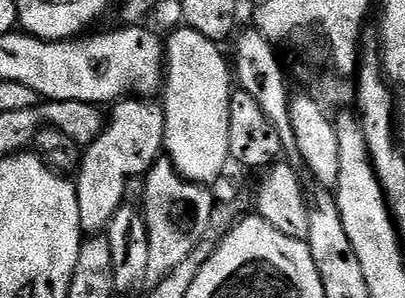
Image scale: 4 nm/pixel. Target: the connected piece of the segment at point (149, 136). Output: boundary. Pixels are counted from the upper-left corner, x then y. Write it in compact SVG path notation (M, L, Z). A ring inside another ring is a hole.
M124 98L111 105L104 131L83 149L79 169L74 176L81 233L103 233L116 211L125 203L129 179L147 176L156 161L161 159L166 117L163 107L152 103L156 102L148 98Z

